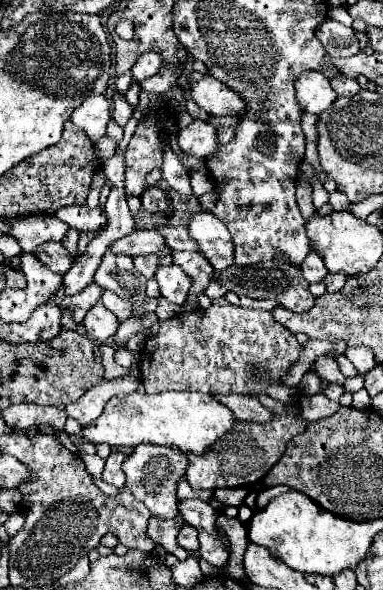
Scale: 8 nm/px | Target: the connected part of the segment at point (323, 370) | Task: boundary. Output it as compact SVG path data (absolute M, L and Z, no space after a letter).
M320 356L320 358L316 358L314 360L314 364L312 364L312 372L316 372L322 380L326 380L326 382L338 382L338 384L344 384L344 376L342 376L342 372L338 370L338 366L336 366L336 360L332 358L332 356Z

